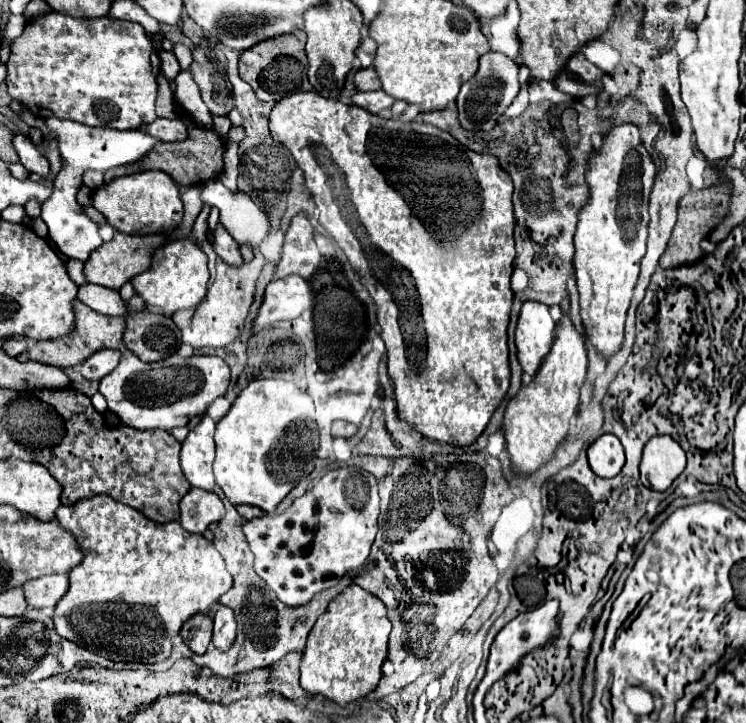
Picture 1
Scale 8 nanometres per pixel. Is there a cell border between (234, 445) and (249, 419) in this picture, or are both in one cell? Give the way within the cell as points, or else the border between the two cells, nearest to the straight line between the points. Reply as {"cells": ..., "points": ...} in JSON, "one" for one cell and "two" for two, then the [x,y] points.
{"cells":"one","points":[[244,432]]}

